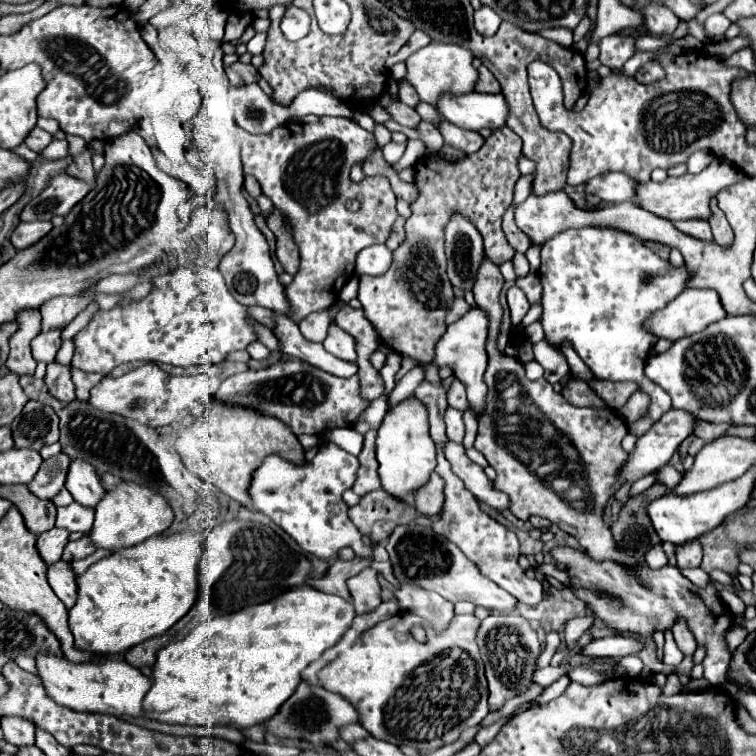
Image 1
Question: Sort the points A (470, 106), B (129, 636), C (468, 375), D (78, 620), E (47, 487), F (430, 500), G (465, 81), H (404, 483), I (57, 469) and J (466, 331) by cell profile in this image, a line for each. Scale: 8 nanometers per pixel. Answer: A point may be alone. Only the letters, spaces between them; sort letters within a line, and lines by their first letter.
A
B D
C J
E I
F
G
H

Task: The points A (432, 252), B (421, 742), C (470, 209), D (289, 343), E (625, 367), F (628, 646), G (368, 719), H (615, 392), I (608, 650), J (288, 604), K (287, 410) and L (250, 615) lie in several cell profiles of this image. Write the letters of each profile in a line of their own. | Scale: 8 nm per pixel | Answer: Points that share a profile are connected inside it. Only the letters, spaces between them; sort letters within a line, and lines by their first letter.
A C
B G
D
E
F I
H
J L
K

